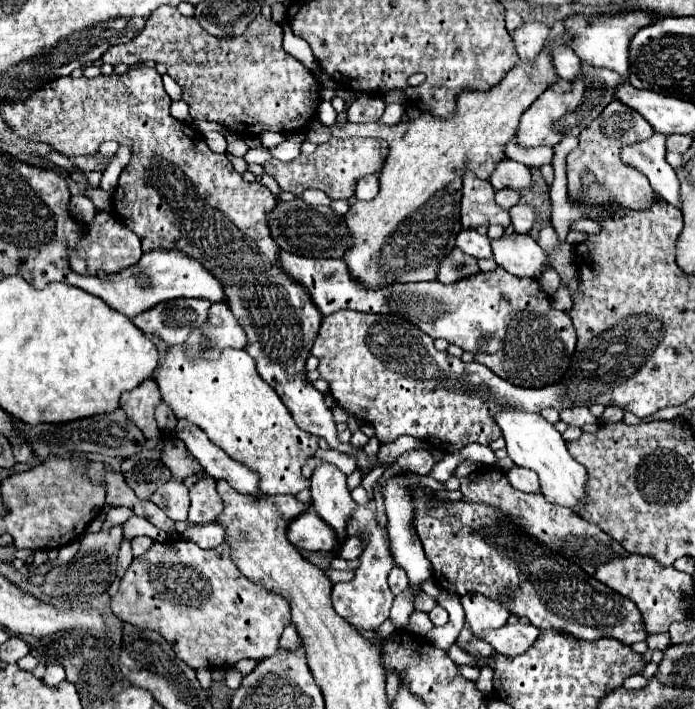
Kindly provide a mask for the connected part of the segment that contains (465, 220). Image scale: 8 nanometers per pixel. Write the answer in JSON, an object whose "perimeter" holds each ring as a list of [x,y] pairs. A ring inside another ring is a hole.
{"perimeter":[[[464,173],[462,187],[462,227],[488,227],[510,225],[508,211],[500,209],[494,201],[494,187],[490,181],[478,179],[474,173]]]}

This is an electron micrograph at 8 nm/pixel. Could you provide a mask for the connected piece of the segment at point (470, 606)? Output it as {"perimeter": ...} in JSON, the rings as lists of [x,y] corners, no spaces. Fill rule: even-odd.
{"perimeter":[[[466,593],[460,597],[466,613],[466,621],[472,627],[472,633],[478,635],[486,629],[498,629],[508,623],[510,611],[502,599],[490,599],[478,593]]]}

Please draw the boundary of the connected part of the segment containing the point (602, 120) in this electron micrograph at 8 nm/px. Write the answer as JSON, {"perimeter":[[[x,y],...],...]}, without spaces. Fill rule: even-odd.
{"perimeter":[[[622,101],[610,103],[598,119],[594,119],[582,133],[578,135],[578,147],[568,155],[568,193],[570,197],[578,199],[580,193],[586,193],[588,203],[618,203],[626,205],[628,209],[648,209],[650,201],[654,197],[650,183],[646,181],[646,175],[638,173],[636,169],[630,169],[628,165],[622,165],[620,161],[620,149],[622,145],[644,141],[654,133],[650,123],[636,111],[632,111]],[[592,171],[596,175],[596,183],[592,187],[582,185],[582,173]]]}

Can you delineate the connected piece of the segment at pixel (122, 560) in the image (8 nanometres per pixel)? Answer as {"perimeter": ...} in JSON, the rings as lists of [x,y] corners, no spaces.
{"perimeter":[[[124,539],[122,541],[122,547],[120,547],[120,555],[118,555],[118,567],[116,567],[116,575],[122,579],[124,577],[124,573],[126,573],[126,569],[128,569],[128,565],[132,563],[132,549],[130,549],[130,541],[128,539]]]}

